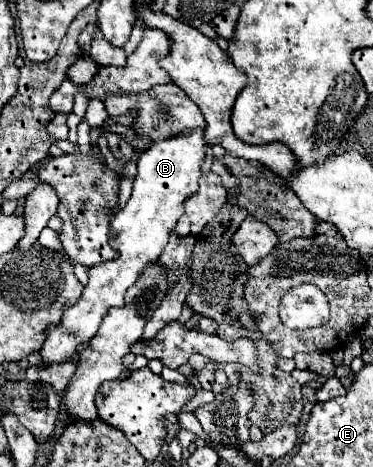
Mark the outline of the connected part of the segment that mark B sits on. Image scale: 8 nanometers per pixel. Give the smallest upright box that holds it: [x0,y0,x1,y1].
[41,129,207,363]

